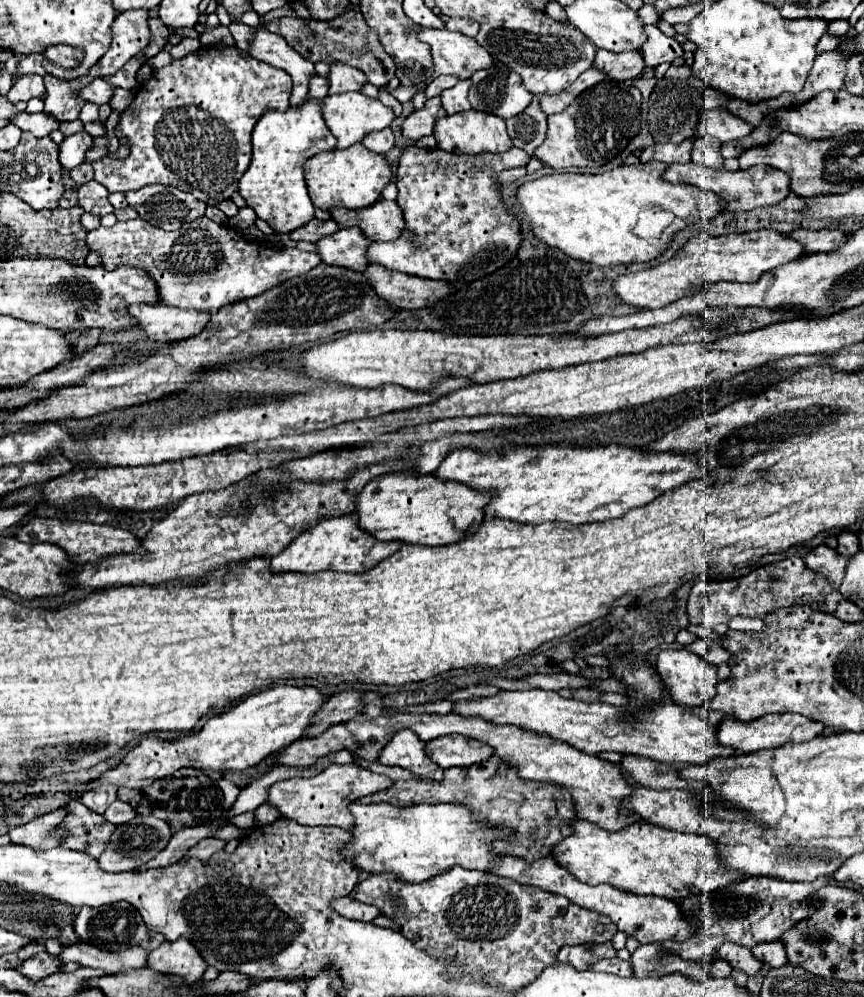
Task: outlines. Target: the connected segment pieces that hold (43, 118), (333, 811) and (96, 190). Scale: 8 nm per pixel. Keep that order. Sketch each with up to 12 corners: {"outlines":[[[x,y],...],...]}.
{"outlines":[[[18,113],[10,123],[36,137],[48,137],[60,127],[46,113]],[[356,763],[270,787],[270,805],[302,825],[352,829],[348,809],[392,787]],[[96,181],[78,189],[78,203],[100,217],[114,211]]]}

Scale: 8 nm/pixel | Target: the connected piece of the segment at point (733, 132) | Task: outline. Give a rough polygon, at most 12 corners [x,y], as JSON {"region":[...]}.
{"region":[[722,107],[706,109],[696,135],[722,143],[742,139],[754,125]]}

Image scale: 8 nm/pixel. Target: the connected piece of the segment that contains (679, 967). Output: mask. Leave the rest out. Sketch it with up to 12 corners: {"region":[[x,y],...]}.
{"region":[[662,943],[640,945],[630,959],[634,977],[682,973],[704,981],[696,961],[680,959]]}

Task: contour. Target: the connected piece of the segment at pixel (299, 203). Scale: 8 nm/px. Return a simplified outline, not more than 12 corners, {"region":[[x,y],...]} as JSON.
{"region":[[320,101],[266,111],[240,195],[276,233],[314,217],[304,161],[336,147]]}

